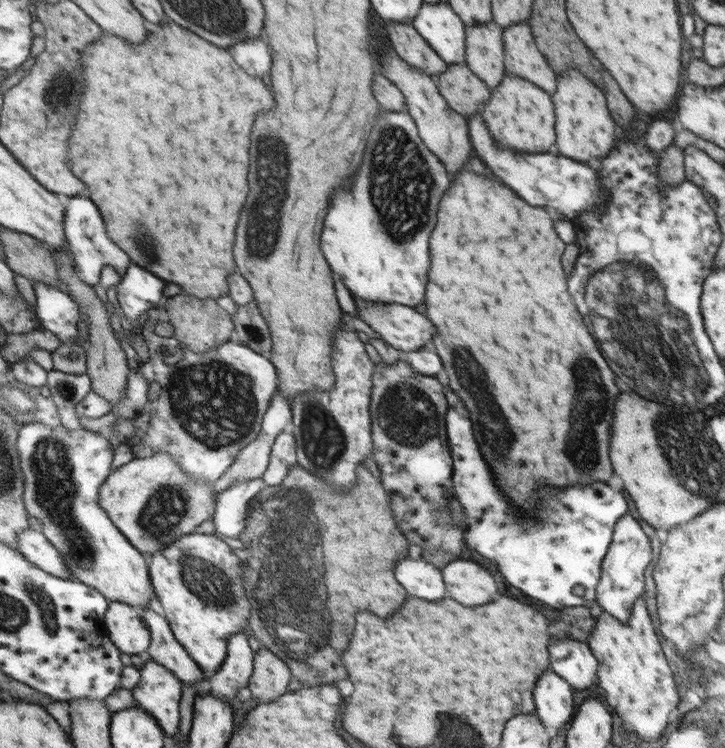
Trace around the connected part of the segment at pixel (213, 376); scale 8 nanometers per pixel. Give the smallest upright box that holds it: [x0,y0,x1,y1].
[129,339,279,483]

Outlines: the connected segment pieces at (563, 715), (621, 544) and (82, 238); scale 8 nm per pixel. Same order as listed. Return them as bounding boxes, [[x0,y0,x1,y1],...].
[[533,672,573,730],[596,512,651,623],[65,193,131,287]]

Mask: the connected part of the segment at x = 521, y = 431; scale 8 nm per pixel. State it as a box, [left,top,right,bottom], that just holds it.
[425,170,619,508]

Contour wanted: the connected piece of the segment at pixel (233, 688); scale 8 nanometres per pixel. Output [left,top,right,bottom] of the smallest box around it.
[209,632,256,698]

